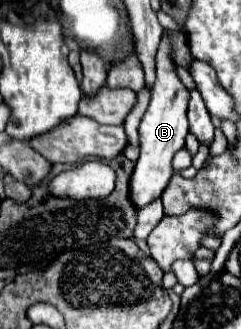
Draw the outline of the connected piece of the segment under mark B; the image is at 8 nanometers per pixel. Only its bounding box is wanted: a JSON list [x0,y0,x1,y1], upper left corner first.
[129,36,189,208]

